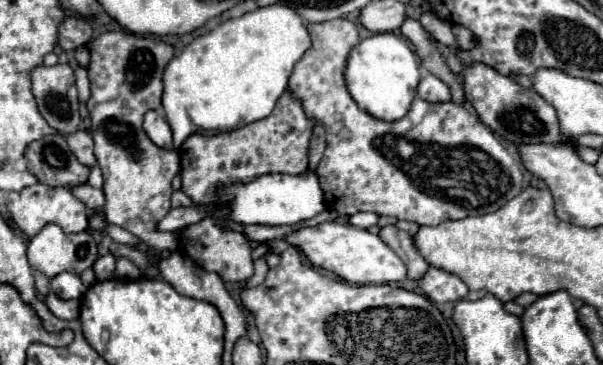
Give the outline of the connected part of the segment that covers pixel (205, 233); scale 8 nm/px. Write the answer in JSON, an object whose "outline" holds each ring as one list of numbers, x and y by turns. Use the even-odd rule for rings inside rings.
{"outline":[[206,217,198,225,186,227,180,237,180,247,190,259,194,259,194,263,198,267,218,273,224,281,230,281,230,283,246,281,254,273,254,263,252,263,252,255,250,255,252,249,248,245,248,239,244,237,244,233,222,229,214,223,212,217]]}

